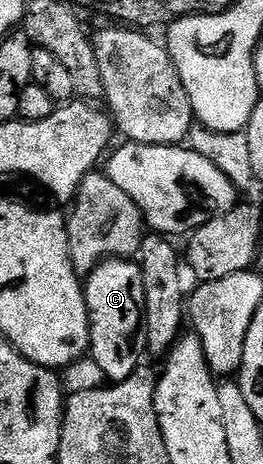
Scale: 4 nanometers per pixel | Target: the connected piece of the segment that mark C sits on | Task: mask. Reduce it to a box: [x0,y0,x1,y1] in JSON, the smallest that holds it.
[83,259,146,384]

